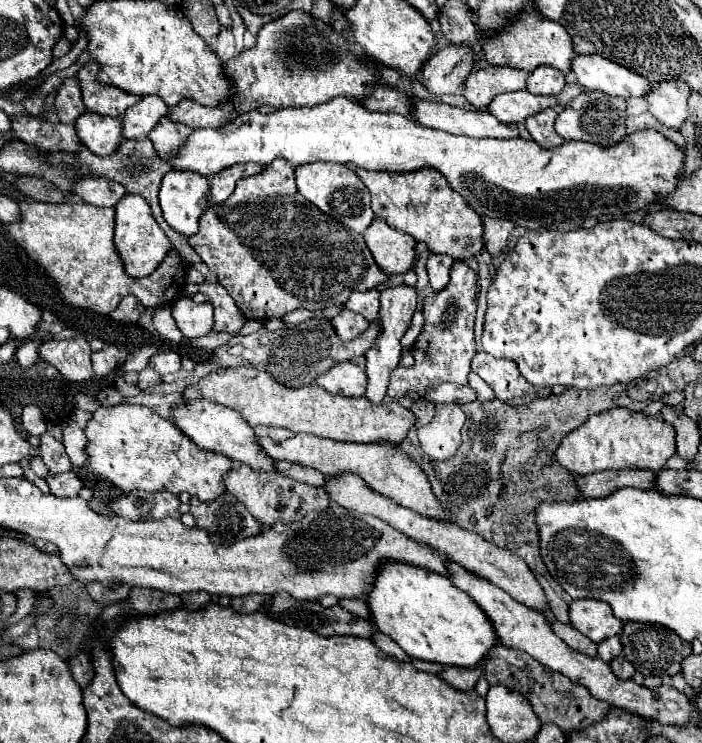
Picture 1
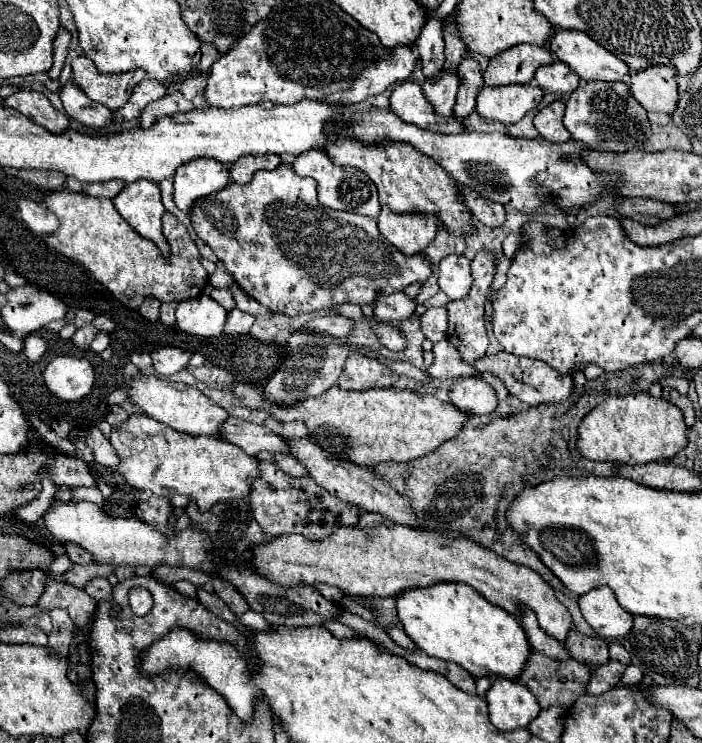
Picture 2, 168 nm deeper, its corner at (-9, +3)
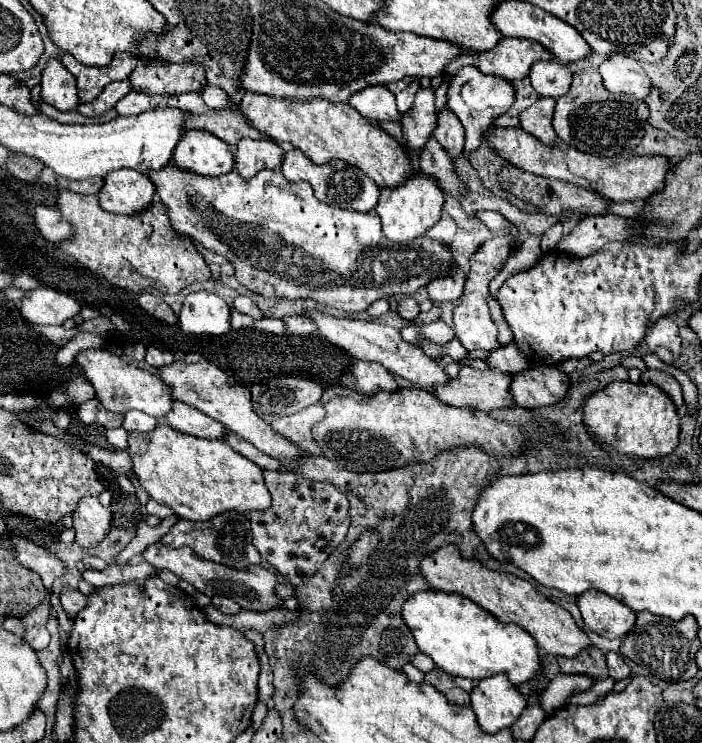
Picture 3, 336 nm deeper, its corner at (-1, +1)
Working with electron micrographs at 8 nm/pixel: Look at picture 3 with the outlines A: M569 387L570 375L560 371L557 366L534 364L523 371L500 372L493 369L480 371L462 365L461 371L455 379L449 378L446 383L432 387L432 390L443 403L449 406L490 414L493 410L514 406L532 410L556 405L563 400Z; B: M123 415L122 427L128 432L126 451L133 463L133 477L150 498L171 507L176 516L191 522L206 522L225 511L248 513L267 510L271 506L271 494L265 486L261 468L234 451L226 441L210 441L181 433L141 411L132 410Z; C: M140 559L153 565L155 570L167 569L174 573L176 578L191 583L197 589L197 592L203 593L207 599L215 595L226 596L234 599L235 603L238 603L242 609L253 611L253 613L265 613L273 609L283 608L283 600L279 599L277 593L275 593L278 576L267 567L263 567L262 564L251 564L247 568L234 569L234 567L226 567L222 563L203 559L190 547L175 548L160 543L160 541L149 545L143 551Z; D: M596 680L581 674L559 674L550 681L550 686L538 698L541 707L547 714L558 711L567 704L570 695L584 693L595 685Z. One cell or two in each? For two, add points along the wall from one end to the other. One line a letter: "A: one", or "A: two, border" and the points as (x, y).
A: two, border (510, 372), (509, 393), (515, 405)
B: two, border (160, 422), (149, 431), (128, 432)
C: one
D: one

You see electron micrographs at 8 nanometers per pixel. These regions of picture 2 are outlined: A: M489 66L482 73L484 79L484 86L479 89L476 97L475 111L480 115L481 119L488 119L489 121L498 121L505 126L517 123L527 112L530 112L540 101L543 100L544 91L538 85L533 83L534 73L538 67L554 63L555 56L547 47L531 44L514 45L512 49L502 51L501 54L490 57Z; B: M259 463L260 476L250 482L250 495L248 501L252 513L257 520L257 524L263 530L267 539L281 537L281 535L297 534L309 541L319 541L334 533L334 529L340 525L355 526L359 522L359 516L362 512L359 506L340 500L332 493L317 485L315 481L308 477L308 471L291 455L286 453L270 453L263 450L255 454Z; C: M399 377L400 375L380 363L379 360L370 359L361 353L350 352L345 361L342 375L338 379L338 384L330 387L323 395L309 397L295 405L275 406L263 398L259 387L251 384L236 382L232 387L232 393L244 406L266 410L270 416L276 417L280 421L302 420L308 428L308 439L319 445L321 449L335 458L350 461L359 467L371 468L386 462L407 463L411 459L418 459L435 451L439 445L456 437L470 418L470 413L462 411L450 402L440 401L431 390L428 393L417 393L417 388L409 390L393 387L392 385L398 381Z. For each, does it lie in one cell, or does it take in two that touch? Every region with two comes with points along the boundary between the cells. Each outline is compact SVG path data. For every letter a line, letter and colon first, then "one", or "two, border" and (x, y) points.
A: two, border (532, 83), (499, 84), (496, 87), (484, 86)
B: two, border (260, 462), (268, 460), (291, 476), (307, 476)
C: two, border (337, 385), (350, 390), (391, 386)

